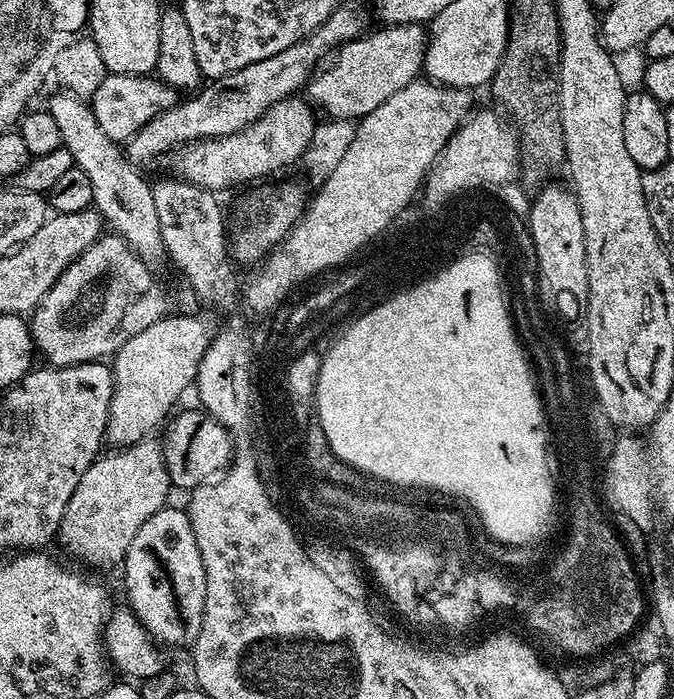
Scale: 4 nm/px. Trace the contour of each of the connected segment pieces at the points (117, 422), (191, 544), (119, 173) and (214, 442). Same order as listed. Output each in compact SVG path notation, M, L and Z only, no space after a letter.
M164 316L154 326L146 326L114 354L110 367L114 394L110 402L106 440L112 446L137 444L173 415L172 407L184 391L196 382L198 366L214 335L214 327L204 316Z
M165 506L150 514L142 530L134 534L134 542L130 542L130 550L126 550L122 561L124 592L128 595L127 607L140 619L140 625L157 645L173 644L176 648L187 649L196 643L202 630L202 618L206 610L206 570L202 566L202 554L198 550L187 511L183 507L172 507Z
M67 90L57 91L57 96L49 104L46 111L54 118L60 131L60 143L73 156L75 167L90 178L90 186L94 186L94 208L103 217L103 223L113 224L115 235L120 236L132 251L138 253L146 261L164 260L166 249L162 240L162 226L158 226L158 209L154 207L152 184L140 177L141 169L129 162L125 149L119 143L106 138L106 130L98 126L98 118L94 118L91 103L87 99L76 96Z
M195 411L184 412L180 417L177 415L171 421L173 424L168 437L162 440L164 461L168 463L168 476L172 479L172 488L176 490L202 487L213 478L219 477L233 461L233 436L227 428L223 428L207 412Z

